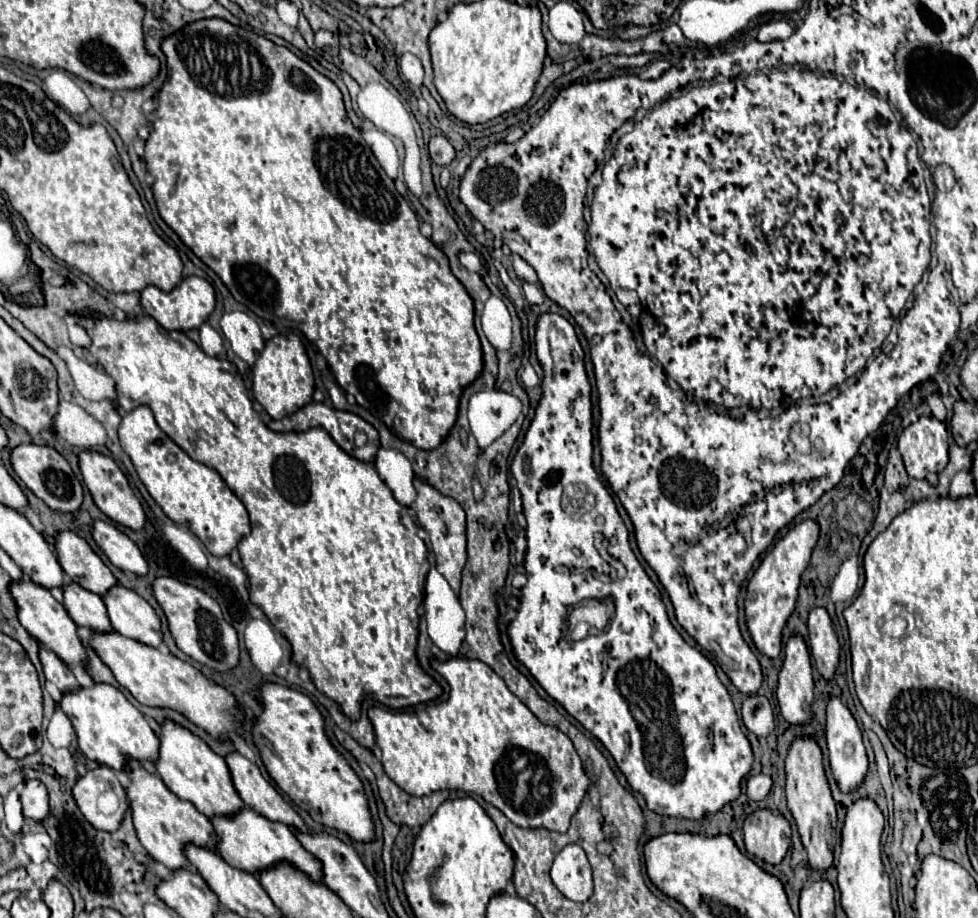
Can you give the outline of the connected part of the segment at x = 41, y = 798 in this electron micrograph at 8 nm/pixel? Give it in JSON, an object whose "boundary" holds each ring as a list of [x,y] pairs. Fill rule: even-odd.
{"boundary":[[[27,780],[21,792],[23,816],[33,822],[43,822],[49,814],[49,796],[47,788],[39,780]]]}

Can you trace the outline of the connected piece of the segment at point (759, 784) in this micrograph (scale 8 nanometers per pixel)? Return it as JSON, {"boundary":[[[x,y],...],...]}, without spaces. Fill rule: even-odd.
{"boundary":[[[751,776],[747,780],[747,794],[755,802],[761,802],[761,800],[765,800],[769,796],[771,786],[773,786],[773,782],[767,782],[765,776]]]}

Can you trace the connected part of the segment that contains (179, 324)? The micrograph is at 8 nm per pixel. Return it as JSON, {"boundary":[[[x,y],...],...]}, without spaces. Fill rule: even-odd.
{"boundary":[[[187,276],[171,292],[161,292],[157,286],[147,286],[141,292],[141,306],[143,306],[145,314],[149,314],[151,318],[155,318],[159,322],[161,328],[187,332],[187,330],[199,328],[203,322],[207,322],[209,314],[215,308],[215,290],[207,280],[203,280],[199,276]]]}

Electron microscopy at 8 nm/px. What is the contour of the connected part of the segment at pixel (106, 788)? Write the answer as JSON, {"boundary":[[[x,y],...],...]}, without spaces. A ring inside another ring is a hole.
{"boundary":[[[95,768],[77,780],[73,796],[83,816],[97,828],[105,832],[115,832],[129,808],[127,794],[117,780],[115,770]]]}

